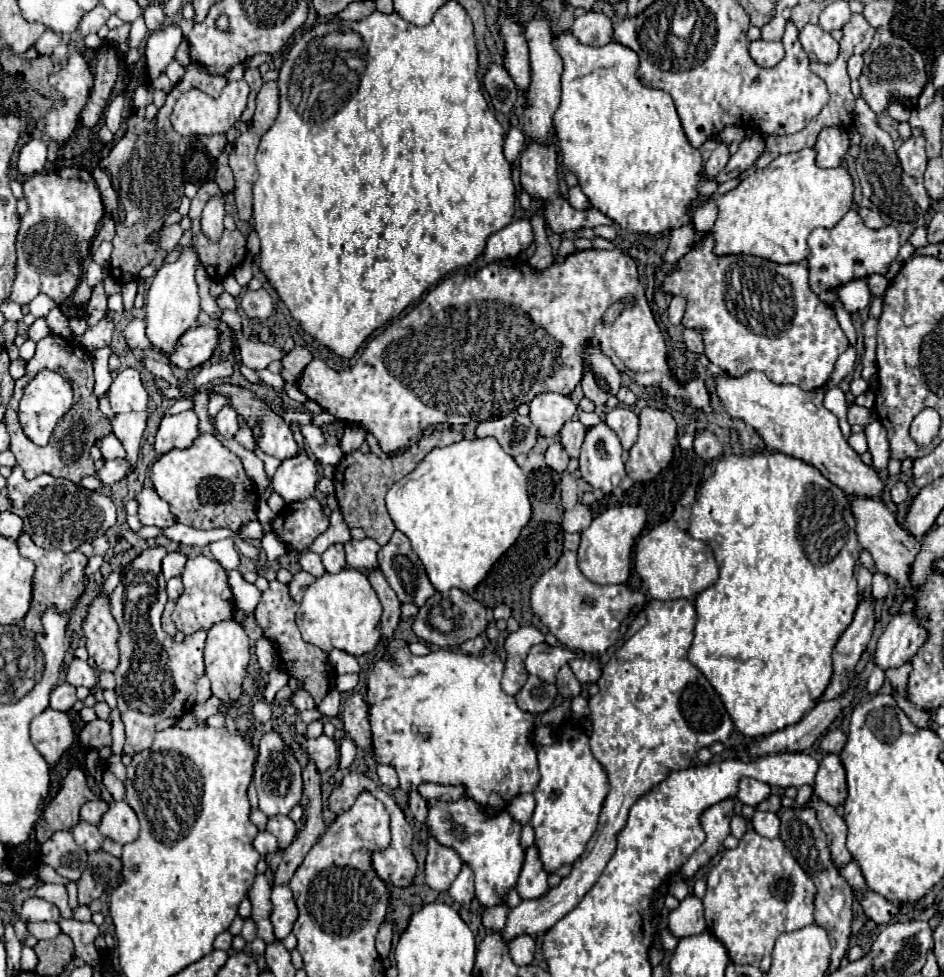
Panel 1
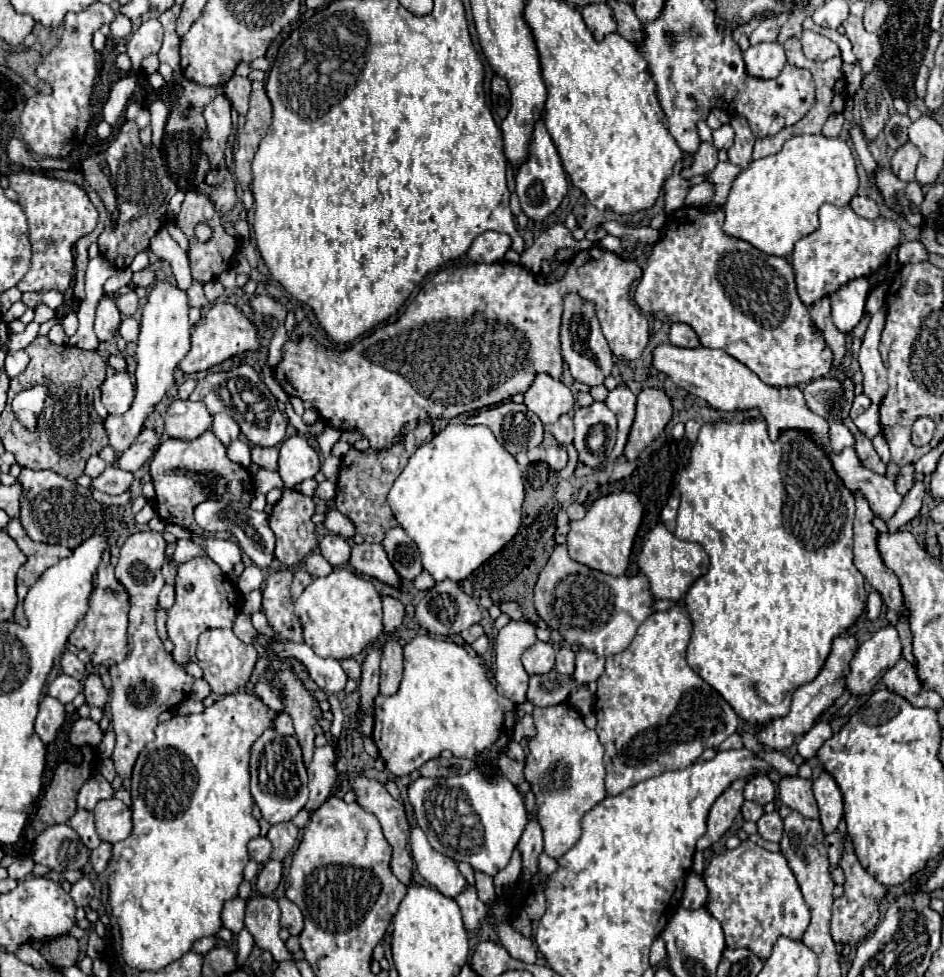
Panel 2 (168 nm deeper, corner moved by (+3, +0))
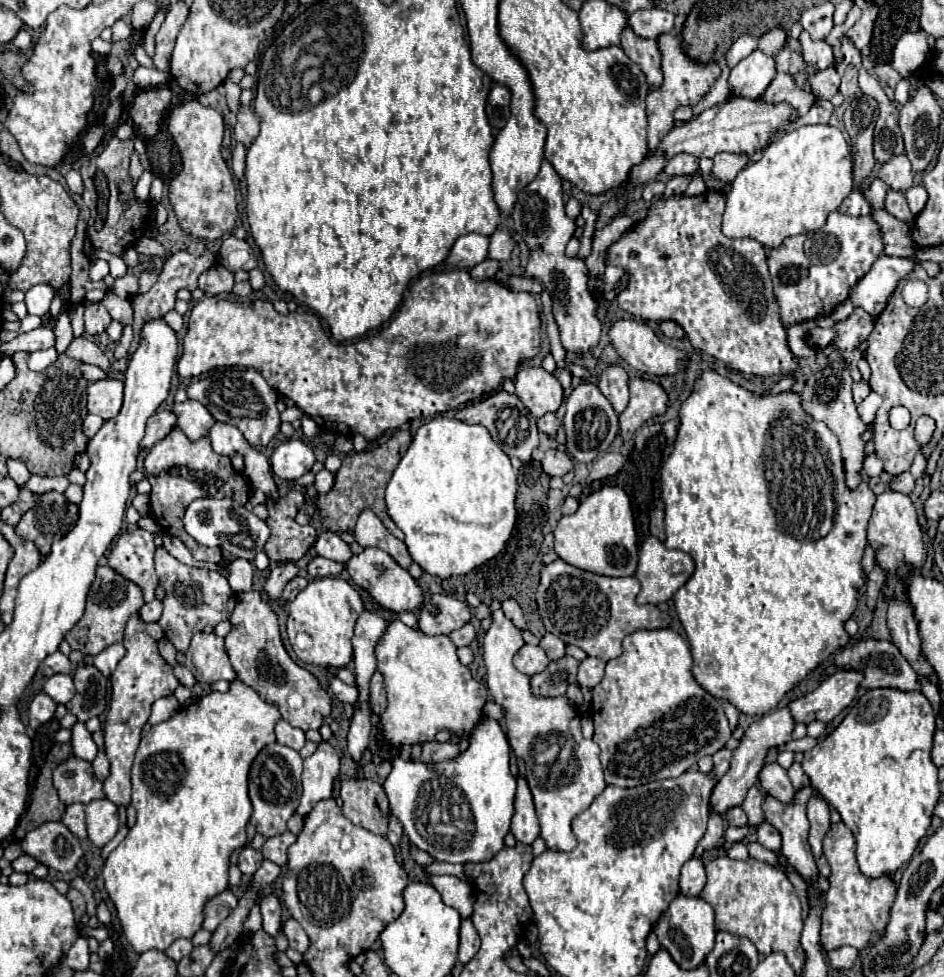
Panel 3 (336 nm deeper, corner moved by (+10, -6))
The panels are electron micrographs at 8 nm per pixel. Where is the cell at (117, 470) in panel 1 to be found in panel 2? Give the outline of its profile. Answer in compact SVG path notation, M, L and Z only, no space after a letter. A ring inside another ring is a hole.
M145 428L141 434L139 434L139 438L125 450L125 452L121 452L117 458L115 458L115 462L113 462L113 466L115 468L121 468L121 470L125 470L125 472L137 472L151 456L153 456L153 448L157 446L157 436L155 436L155 432L151 430L151 428Z

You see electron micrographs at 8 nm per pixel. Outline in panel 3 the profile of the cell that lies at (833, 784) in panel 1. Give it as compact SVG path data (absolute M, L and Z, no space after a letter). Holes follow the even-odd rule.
M812 796L808 802L808 820L810 820L810 836L808 836L808 844L812 848L814 860L818 864L818 872L822 876L830 876L830 866L822 854L822 840L830 828L830 810L824 798Z

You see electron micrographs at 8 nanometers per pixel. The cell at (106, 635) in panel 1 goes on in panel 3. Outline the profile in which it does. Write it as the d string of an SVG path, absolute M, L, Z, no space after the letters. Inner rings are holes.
M98 566L96 580L94 580L94 584L88 592L88 602L86 602L84 616L76 622L76 626L70 632L66 632L64 640L70 644L72 650L80 650L82 654L96 656L98 652L102 652L110 644L122 640L124 626L126 626L128 618L132 614L136 614L142 604L144 604L142 588L138 584L130 582L128 578L118 574L110 566Z

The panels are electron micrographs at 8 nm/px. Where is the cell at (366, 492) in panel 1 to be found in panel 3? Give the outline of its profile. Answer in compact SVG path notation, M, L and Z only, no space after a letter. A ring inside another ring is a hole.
M400 428L396 430L396 434L380 446L380 450L384 452L374 452L374 450L364 450L364 452L354 452L354 454L348 454L344 460L342 460L342 468L338 470L336 474L336 480L334 480L334 486L330 488L330 492L326 494L320 494L318 496L318 510L320 510L320 518L322 518L322 524L324 528L332 530L332 532L352 532L354 526L356 526L356 520L358 520L358 514L370 506L378 518L384 522L384 526L396 536L396 538L404 538L402 530L392 522L392 518L388 516L386 512L386 504L384 504L384 488L394 472L394 466L400 462L402 454L408 450L412 442L412 434L406 430L406 428Z

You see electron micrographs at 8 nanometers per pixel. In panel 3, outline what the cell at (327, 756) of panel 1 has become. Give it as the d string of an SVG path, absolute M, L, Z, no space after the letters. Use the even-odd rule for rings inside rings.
M328 742L318 744L316 752L304 760L302 772L302 798L298 804L298 814L306 816L316 802L332 796L332 782L338 776L340 758Z

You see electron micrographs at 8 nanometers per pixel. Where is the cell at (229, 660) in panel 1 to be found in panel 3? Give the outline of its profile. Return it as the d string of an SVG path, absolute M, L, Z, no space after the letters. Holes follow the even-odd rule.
M198 632L192 636L192 644L186 652L186 666L192 670L194 678L204 684L212 684L216 680L230 682L236 678L224 650L224 638L214 632Z

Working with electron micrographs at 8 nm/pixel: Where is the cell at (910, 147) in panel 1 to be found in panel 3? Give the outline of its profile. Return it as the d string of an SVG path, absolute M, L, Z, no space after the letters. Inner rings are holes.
M906 154L894 156L890 162L886 162L880 168L878 176L888 184L888 188L898 190L898 192L906 192L912 186L912 170L910 170L908 156Z

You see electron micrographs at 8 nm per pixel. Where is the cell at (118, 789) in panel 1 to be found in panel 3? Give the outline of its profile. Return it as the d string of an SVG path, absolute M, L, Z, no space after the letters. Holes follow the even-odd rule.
M98 752L98 756L92 762L92 768L94 768L96 778L102 778L102 782L108 778L108 774L110 774L110 762L108 762L108 758L106 758L104 752Z

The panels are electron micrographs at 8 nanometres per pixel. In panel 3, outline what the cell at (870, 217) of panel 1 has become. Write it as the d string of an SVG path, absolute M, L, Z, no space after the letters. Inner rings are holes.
M854 190L844 198L844 202L840 204L838 212L848 214L848 216L864 216L864 214L870 214L870 204L866 202L862 192Z

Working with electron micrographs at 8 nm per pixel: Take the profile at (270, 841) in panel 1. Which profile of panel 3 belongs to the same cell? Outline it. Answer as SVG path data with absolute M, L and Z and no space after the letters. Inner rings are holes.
M246 846L238 856L238 868L246 876L252 876L260 868L260 864L262 864L262 852L254 850L252 846Z

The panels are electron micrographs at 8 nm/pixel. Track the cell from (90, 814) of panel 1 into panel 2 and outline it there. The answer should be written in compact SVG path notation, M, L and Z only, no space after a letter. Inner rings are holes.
M93 774L77 796L77 808L93 812L99 800L109 800L109 798L113 798L113 786L101 774Z

